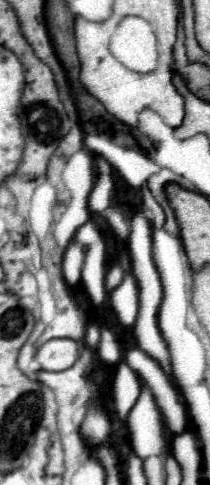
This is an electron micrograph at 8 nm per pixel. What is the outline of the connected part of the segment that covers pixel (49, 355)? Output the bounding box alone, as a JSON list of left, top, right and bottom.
[35,338,79,370]

